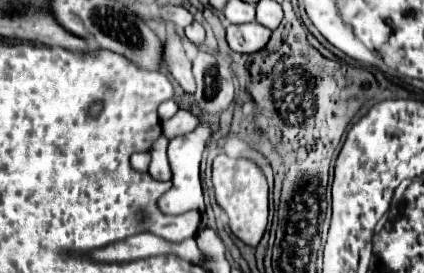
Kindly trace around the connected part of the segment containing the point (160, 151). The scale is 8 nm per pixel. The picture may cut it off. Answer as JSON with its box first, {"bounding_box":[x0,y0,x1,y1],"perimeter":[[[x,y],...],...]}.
{"bounding_box":[149,136,171,181],"perimeter":[[[160,136],[152,145],[151,165],[149,165],[149,175],[157,181],[171,181],[171,169],[167,161],[167,147],[169,140],[165,136]]]}

